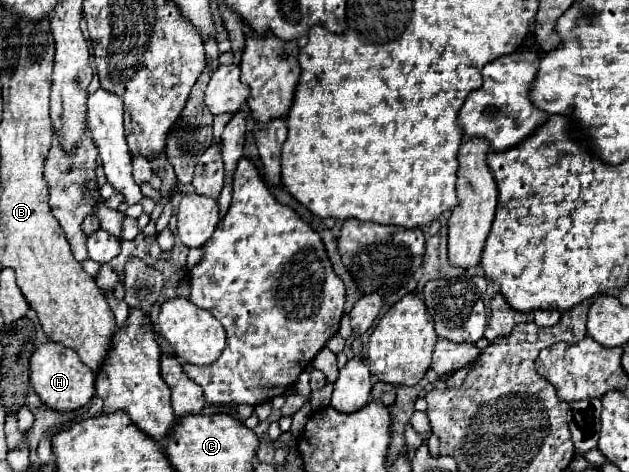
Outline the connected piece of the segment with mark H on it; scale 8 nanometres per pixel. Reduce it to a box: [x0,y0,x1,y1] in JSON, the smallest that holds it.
[29,341,95,413]

